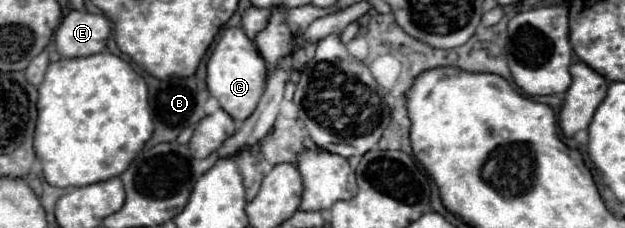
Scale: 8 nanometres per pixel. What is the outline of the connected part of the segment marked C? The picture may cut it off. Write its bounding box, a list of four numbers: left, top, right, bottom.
[206,27,266,119]

